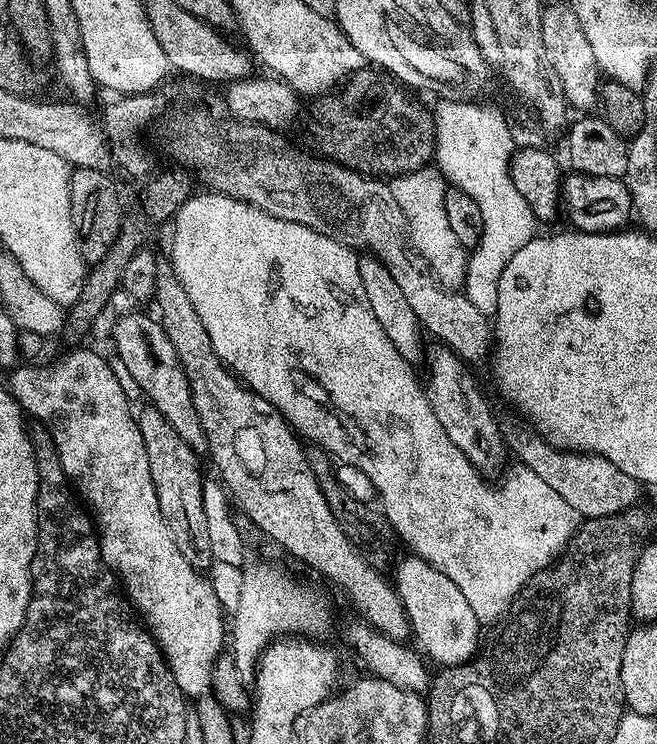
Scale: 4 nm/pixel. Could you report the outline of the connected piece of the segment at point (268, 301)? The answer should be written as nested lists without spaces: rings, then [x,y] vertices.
[[[194,194],[180,207],[174,218],[176,230],[169,261],[175,276],[190,296],[190,302],[202,318],[206,333],[210,336],[213,348],[233,373],[253,392],[269,400],[280,411],[288,423],[301,437],[309,436],[313,445],[319,446],[331,454],[337,461],[345,460],[356,468],[361,468],[368,475],[370,483],[376,487],[380,500],[384,503],[384,512],[392,523],[392,528],[409,544],[415,555],[421,556],[428,564],[433,564],[462,594],[466,594],[466,602],[470,602],[470,610],[482,622],[496,622],[508,611],[516,595],[524,589],[524,584],[534,574],[548,567],[568,546],[578,527],[576,511],[565,502],[553,488],[548,485],[534,470],[523,466],[509,467],[503,473],[497,488],[491,488],[489,481],[481,476],[472,465],[470,458],[446,438],[446,430],[442,430],[442,422],[434,418],[434,410],[428,401],[428,393],[416,381],[417,369],[394,350],[394,342],[386,338],[386,330],[378,326],[378,318],[374,318],[374,310],[370,310],[370,302],[366,302],[366,286],[362,286],[362,274],[358,274],[360,256],[347,244],[338,242],[326,234],[318,234],[318,230],[310,230],[310,226],[302,226],[298,222],[286,222],[282,218],[274,218],[254,206],[241,200],[219,194]]]

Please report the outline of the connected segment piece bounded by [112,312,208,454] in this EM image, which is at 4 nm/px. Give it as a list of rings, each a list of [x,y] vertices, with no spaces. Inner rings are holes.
[[[128,312],[118,317],[112,328],[112,344],[120,359],[119,367],[124,367],[129,378],[152,399],[149,400],[151,407],[157,408],[166,417],[170,426],[178,430],[178,434],[193,450],[198,454],[207,453],[207,438],[195,413],[190,382],[159,319],[155,315],[147,316],[144,312]]]

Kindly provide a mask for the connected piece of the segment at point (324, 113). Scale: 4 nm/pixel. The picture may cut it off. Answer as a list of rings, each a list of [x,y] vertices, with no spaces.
[[[365,66],[351,73],[339,86],[315,97],[311,101],[316,111],[316,121],[312,124],[312,140],[327,159],[347,164],[365,176],[391,178],[429,167],[432,155],[438,152],[438,120],[415,100],[387,72],[375,67]]]

